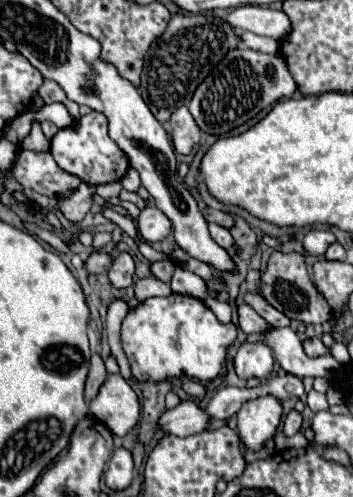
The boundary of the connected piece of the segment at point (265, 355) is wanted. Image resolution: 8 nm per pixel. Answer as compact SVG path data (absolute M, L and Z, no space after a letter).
M245 342L235 356L235 372L239 378L267 378L273 370L273 352L263 342Z

